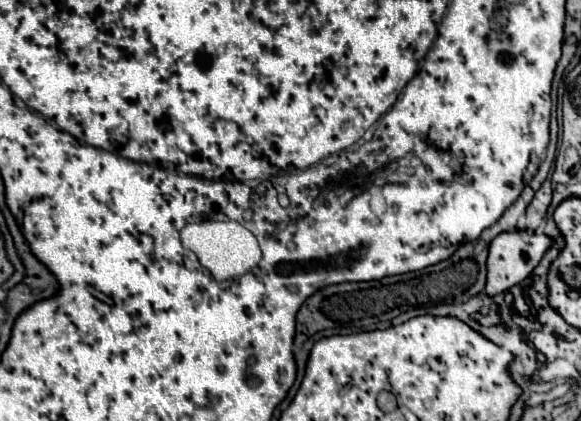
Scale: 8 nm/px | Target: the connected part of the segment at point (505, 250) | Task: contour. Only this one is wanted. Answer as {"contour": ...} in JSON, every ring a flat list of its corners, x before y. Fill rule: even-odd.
{"contour":[[513,230,513,232,499,234,489,246,489,262,487,262,489,278,487,278,485,292,489,296,495,296,501,292,507,292,515,284,523,282,535,270,535,266,539,264,539,260,551,246,553,246,553,238,547,234,533,234,533,232,525,232,525,230]]}

